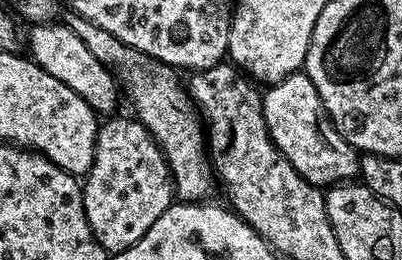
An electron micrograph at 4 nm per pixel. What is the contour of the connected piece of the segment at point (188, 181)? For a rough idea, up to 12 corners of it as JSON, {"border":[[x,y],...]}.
{"border":[[89,20],[69,24],[113,71],[171,169],[174,197],[217,179],[205,126],[174,66]]}

